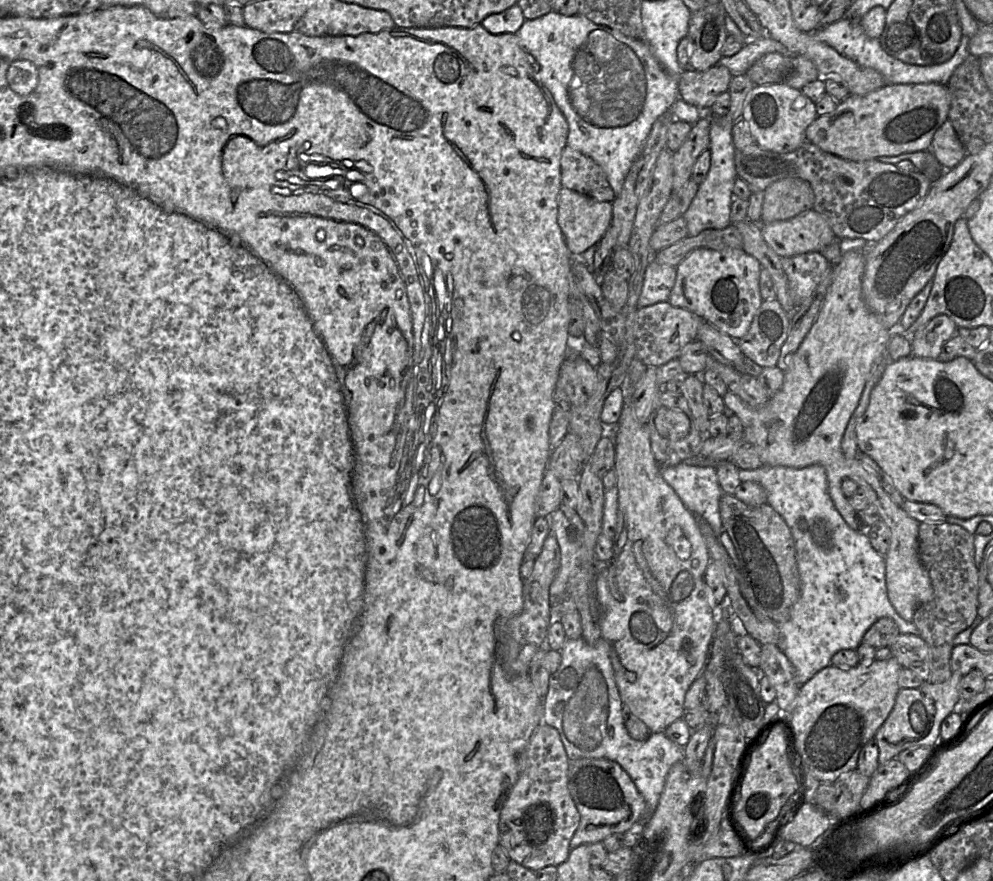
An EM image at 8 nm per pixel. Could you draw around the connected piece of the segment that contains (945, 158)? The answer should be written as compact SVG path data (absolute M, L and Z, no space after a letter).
M946 120L935 132L930 151L946 170L956 167L967 155L949 120Z

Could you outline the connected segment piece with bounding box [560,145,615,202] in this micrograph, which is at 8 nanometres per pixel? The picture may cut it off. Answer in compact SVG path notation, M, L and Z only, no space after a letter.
M563 149L560 159L561 186L598 201L613 202L615 198L602 168L590 157L572 149Z

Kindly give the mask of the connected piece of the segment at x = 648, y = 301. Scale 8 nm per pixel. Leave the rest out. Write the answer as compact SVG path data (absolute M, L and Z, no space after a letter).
M652 257L645 271L637 307L642 308L658 302L668 301L675 280L676 268L660 264Z

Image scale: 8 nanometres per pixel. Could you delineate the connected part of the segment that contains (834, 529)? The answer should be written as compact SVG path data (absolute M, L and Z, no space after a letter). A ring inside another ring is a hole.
M813 464L803 468L762 465L754 470L740 469L739 478L741 482L757 482L765 489L767 504L785 520L794 538L801 594L792 608L790 618L778 626L781 633L781 649L795 668L798 685L804 685L819 671L831 665L831 658L838 651L856 650L862 643L866 631L880 618L891 618L901 634L919 636L915 624L904 620L888 599L884 556L874 550L865 530L852 529L836 509L828 492L826 470L822 465ZM800 518L808 522L808 530L799 528ZM817 524L826 529L831 540L830 549L820 548L814 542L812 528Z

